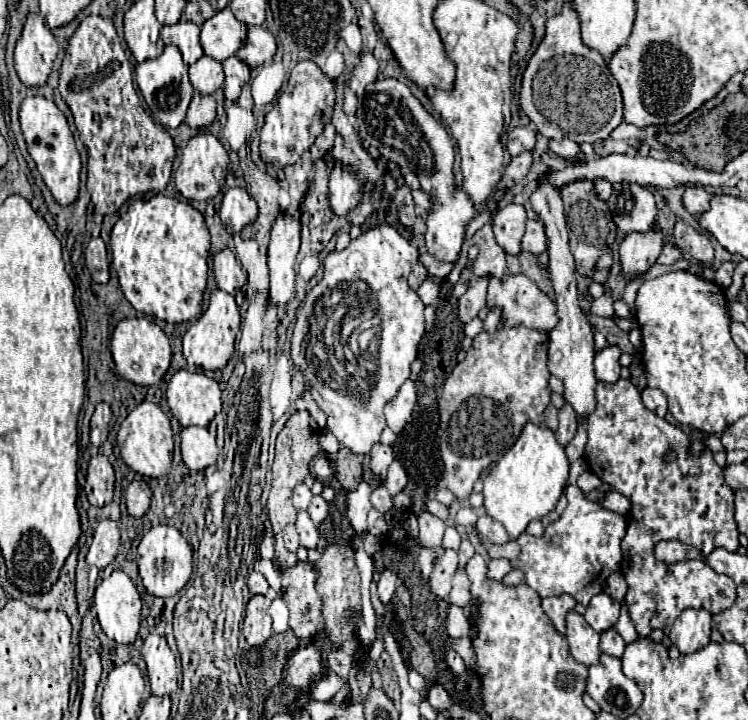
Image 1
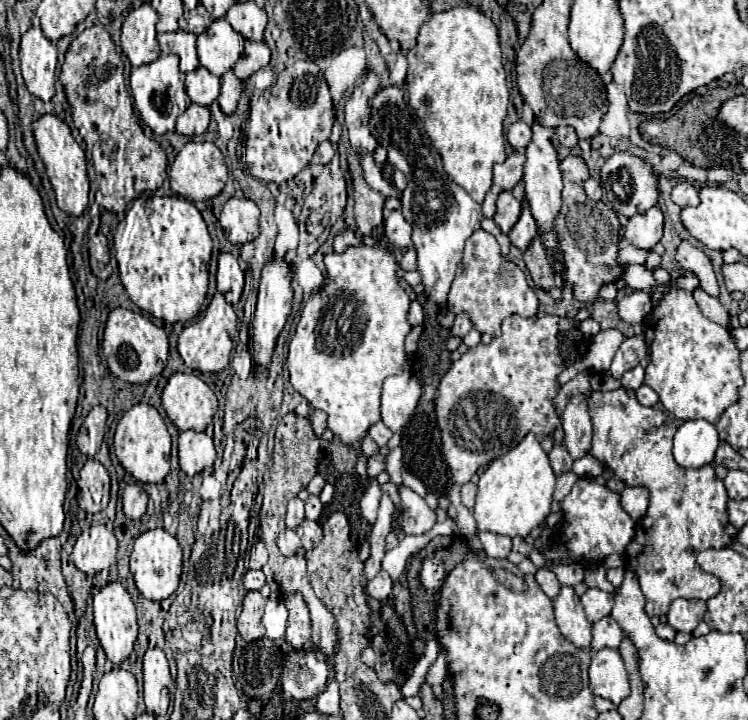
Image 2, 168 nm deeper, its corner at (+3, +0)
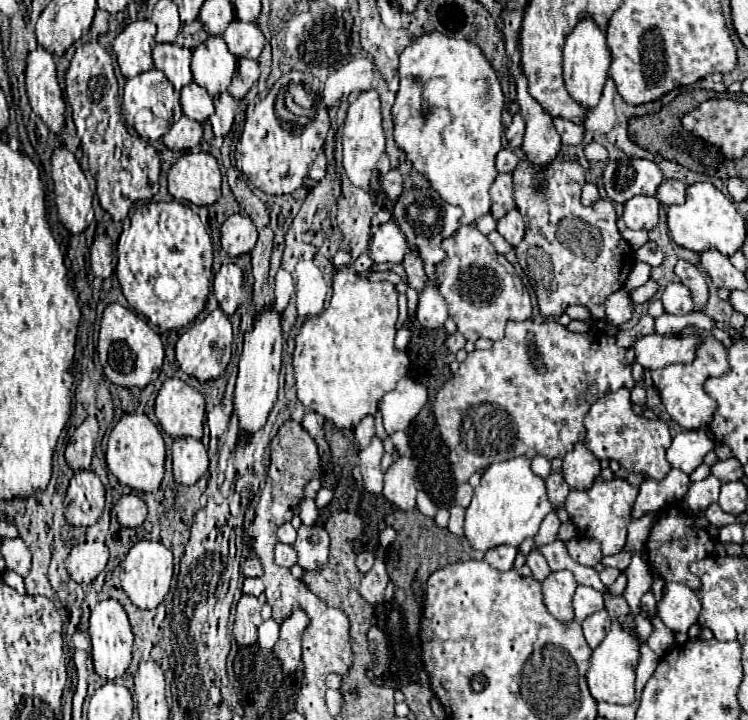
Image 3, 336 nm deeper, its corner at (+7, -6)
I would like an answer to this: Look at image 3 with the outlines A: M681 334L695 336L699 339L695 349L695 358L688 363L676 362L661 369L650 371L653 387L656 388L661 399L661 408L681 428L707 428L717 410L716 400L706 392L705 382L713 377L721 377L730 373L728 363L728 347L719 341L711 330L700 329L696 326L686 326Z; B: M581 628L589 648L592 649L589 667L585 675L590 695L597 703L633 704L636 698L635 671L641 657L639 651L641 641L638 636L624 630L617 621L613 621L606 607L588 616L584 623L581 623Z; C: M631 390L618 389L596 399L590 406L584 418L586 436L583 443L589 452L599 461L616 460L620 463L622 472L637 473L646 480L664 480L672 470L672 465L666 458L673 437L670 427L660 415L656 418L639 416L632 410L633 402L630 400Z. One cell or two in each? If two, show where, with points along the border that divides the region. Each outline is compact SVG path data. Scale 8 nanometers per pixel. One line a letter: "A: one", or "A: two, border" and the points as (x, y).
A: one
B: two, border (612, 620), (609, 630), (592, 651)
C: one

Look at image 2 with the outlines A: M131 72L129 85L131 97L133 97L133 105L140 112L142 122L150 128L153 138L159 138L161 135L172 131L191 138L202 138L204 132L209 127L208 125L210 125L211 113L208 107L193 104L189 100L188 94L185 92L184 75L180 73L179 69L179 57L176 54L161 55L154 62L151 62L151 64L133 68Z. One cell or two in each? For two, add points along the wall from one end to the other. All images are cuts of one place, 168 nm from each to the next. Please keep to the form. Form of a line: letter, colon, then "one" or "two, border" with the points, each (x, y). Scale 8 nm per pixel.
A: two, border (191, 103), (175, 120), (175, 130)

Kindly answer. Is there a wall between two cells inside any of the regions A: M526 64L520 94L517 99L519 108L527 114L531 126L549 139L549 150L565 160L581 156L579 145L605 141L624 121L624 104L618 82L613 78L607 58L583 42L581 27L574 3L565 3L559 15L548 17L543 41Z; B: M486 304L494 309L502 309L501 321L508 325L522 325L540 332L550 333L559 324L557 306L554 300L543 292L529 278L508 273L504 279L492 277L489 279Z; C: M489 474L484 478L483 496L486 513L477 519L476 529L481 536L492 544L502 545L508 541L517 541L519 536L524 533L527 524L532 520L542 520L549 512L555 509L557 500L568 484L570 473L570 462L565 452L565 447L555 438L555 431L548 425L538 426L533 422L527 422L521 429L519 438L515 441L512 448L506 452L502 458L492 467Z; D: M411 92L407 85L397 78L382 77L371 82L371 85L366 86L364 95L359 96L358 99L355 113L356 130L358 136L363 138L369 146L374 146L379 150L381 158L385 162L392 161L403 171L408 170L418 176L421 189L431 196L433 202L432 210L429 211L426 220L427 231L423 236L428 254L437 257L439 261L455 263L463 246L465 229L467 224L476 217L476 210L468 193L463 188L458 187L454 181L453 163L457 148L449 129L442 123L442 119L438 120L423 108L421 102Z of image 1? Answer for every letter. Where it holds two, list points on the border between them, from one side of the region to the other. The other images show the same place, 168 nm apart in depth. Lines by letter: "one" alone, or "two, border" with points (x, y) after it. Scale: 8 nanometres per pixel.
A: two, border (549, 139), (559, 140), (563, 137), (568, 137), (578, 145)
B: one
C: two, border (486, 513), (502, 525), (509, 540)
D: one

